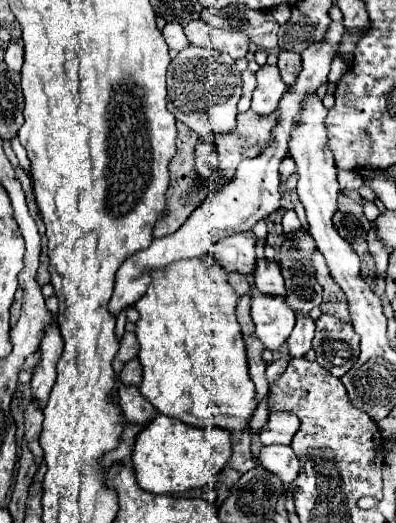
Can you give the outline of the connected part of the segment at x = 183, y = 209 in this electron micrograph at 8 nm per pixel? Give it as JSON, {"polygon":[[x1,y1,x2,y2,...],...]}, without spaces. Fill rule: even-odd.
{"polygon":[[177,121,177,129,179,129,177,153,169,163,171,181,169,181,169,189,167,189,167,209,157,219,157,223,153,227,153,237,165,237,165,235,177,231,179,225,183,225,185,219,203,203,203,199,209,197,209,189,207,189,205,181,199,179,199,175,195,175,195,169,193,169,195,167,193,165,193,149,195,149,195,143,197,143,197,133,193,129,189,129,187,125,183,125,181,121]]}

